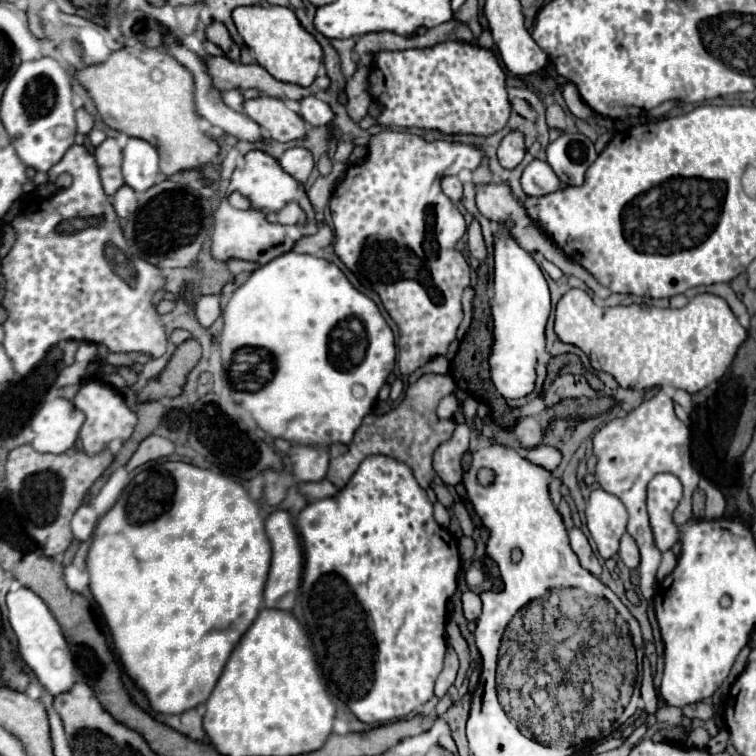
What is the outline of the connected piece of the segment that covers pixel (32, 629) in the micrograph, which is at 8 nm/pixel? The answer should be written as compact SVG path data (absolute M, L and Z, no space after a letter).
M20 586L14 592L8 592L6 596L6 606L8 606L8 620L10 626L18 638L18 652L20 658L32 668L32 672L38 676L40 684L50 692L50 694L62 694L70 690L70 686L76 682L74 678L74 658L66 646L66 640L62 636L62 630L44 604L40 596L36 596L30 588Z

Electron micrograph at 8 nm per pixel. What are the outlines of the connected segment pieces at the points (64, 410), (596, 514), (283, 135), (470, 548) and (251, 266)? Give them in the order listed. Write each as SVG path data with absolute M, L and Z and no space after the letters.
M66 398L44 402L32 418L34 440L38 452L62 454L76 444L78 432L84 424L84 414Z
M592 490L586 504L586 524L604 560L618 552L618 542L626 532L628 512L624 504L610 492Z
M258 96L244 100L244 114L262 126L274 140L290 142L300 140L306 134L306 124L296 112L288 110L278 98Z
M462 536L459 539L459 553L462 561L470 561L475 552L475 542L472 538Z
M230 260L230 262L228 262L228 268L230 268L230 272L236 276L236 274L240 274L240 272L252 272L252 270L256 270L258 264L246 262L246 260Z

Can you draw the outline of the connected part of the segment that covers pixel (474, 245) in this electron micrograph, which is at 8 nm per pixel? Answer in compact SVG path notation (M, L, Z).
M474 220L474 222L468 226L468 248L470 248L470 254L472 254L474 258L478 258L480 262L486 260L488 250L486 250L486 244L484 244L484 238L482 238L478 220Z

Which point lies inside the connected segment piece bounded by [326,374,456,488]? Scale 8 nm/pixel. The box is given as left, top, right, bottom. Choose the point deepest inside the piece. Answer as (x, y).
(410, 433)

